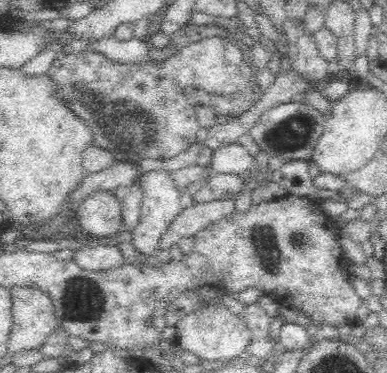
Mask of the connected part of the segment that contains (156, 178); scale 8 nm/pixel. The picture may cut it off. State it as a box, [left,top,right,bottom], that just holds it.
[131,170,183,257]

